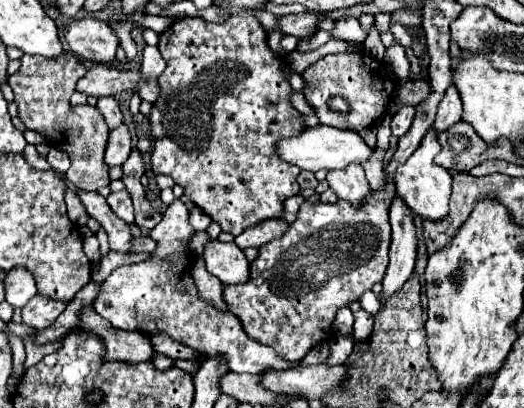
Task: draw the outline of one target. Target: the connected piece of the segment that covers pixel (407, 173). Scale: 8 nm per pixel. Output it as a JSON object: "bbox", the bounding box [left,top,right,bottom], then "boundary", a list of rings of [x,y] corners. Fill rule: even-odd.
{"bbox":[395,131,451,219],"boundary":[[[427,131],[423,141],[419,143],[417,151],[397,167],[395,171],[395,185],[397,185],[397,195],[423,219],[443,219],[449,213],[449,195],[451,195],[451,175],[447,169],[435,165],[435,155],[441,151],[439,145],[439,131]]]}

